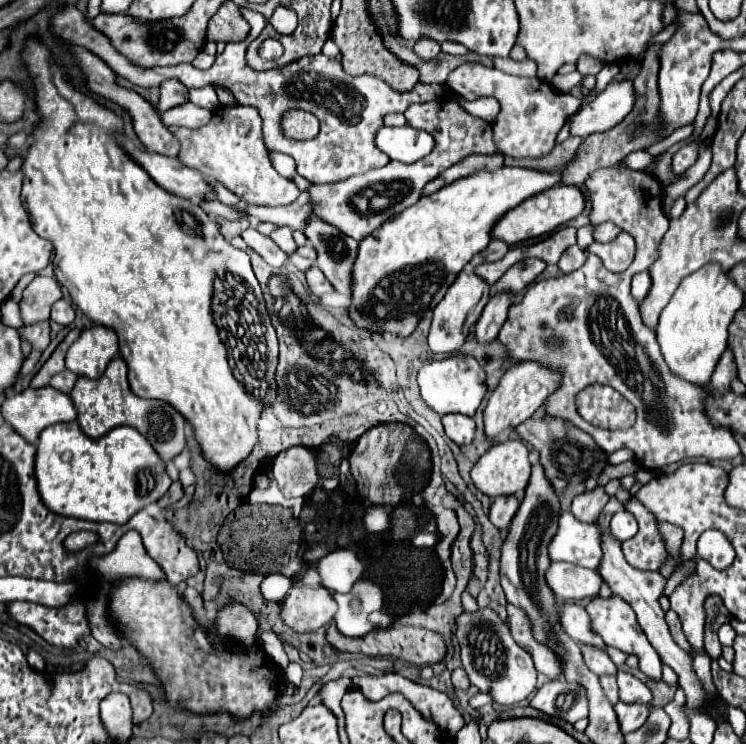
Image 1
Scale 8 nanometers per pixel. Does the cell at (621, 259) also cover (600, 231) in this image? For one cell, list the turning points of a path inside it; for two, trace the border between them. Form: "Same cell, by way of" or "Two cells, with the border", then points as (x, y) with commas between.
Two cells, with the border (594, 242), (608, 243), (609, 241), (613, 241), (613, 239), (621, 232)

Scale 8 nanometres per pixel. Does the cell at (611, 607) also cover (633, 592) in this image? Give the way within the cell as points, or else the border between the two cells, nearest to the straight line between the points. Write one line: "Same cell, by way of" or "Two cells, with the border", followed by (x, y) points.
Two cells, with the border (613, 594), (618, 595), (623, 601), (631, 605), (636, 615), (636, 620), (639, 622), (653, 649), (659, 654), (662, 664)

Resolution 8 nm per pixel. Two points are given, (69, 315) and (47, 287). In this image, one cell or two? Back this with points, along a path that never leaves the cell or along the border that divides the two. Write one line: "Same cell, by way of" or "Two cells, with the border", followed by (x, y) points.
Two cells, with the border (50, 320), (50, 312), (53, 303), (56, 303), (59, 299), (62, 298)

